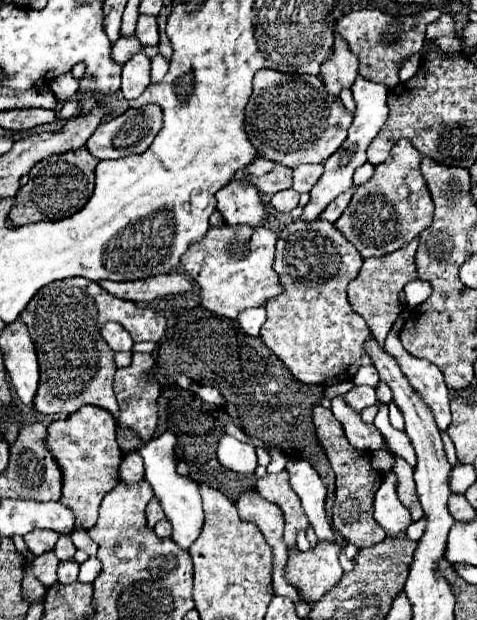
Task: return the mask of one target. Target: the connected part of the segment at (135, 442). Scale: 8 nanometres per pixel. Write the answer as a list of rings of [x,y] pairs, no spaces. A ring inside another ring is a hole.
[[[117,427],[117,443],[119,443],[123,453],[139,451],[145,445],[145,441],[141,439],[141,435],[137,431],[129,431],[129,429],[123,429],[123,427]]]

